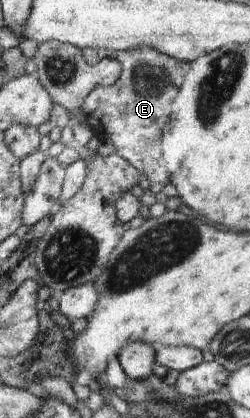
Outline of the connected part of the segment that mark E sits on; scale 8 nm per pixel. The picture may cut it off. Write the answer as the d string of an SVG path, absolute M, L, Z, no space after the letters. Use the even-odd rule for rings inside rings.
M86 47L81 49L81 53L90 66L116 60L121 69L115 83L97 86L88 94L83 106L83 124L88 125L102 142L107 140L114 142L117 154L148 176L150 191L155 195L162 192L170 182L166 162L160 152L163 128L169 121L172 101L179 93L180 85L185 81L191 67L190 63L155 51L141 54L137 50L127 52Z

